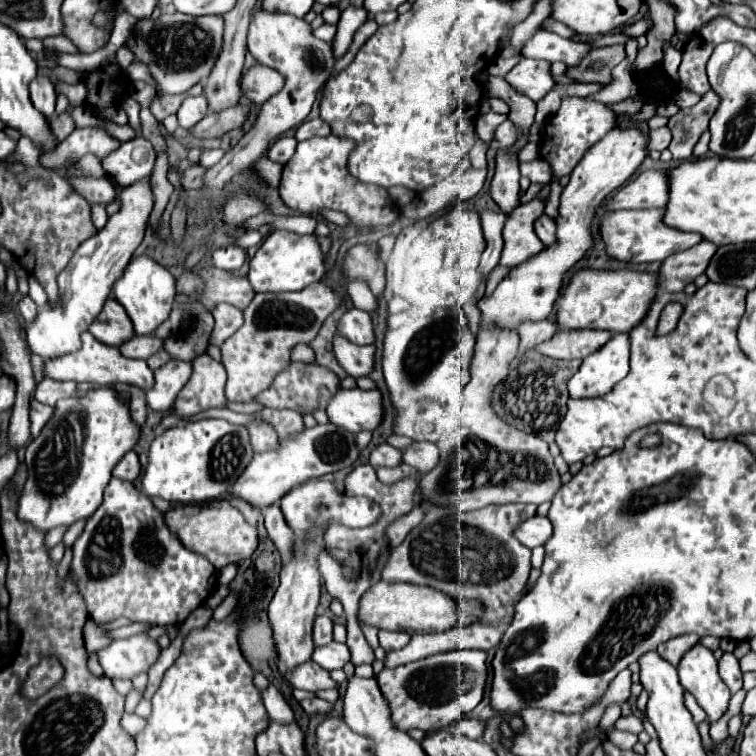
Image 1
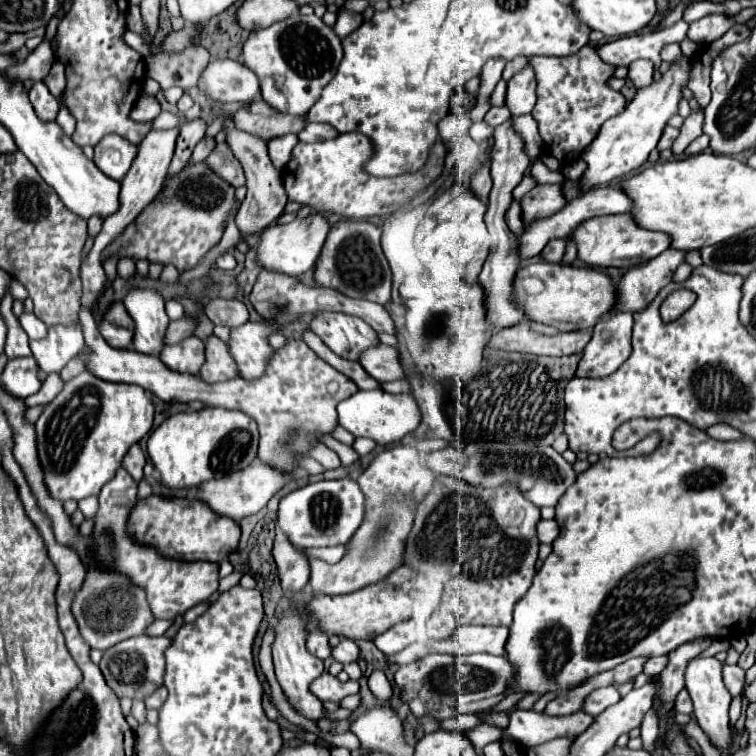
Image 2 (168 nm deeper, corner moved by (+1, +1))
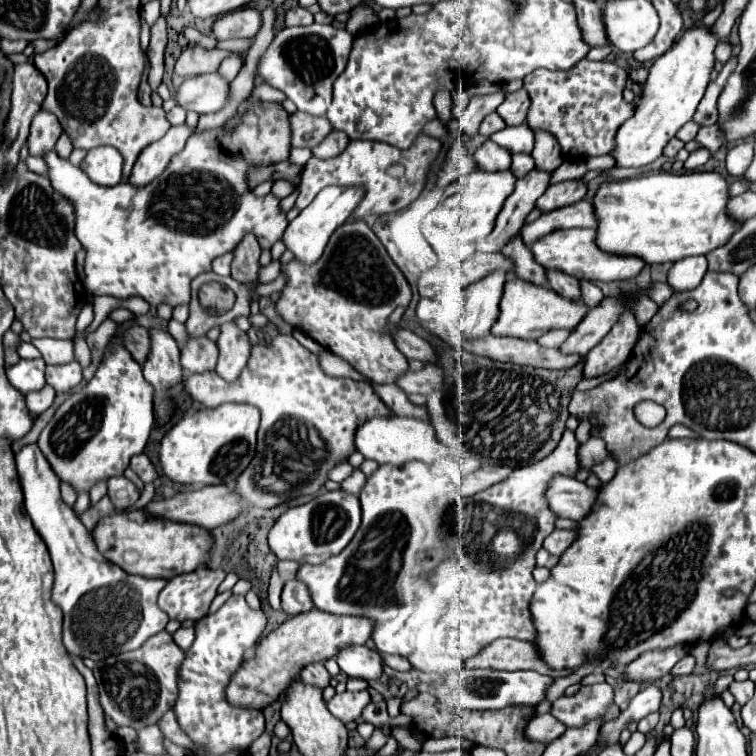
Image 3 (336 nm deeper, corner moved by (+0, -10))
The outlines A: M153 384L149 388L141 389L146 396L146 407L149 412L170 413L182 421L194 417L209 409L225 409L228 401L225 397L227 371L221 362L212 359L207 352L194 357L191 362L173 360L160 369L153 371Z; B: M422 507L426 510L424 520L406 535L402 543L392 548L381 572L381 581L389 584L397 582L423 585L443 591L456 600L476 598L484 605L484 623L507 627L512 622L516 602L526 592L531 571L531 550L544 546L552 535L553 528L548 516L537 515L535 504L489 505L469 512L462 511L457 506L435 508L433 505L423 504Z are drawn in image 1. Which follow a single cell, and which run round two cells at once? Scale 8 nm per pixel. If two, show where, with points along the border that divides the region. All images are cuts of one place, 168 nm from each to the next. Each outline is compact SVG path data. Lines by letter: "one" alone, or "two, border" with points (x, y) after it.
A: two, border (191, 362), (190, 375), (172, 401), (171, 410)
B: two, border (536, 514), (523, 520), (512, 531), (512, 534), (522, 544), (531, 549)

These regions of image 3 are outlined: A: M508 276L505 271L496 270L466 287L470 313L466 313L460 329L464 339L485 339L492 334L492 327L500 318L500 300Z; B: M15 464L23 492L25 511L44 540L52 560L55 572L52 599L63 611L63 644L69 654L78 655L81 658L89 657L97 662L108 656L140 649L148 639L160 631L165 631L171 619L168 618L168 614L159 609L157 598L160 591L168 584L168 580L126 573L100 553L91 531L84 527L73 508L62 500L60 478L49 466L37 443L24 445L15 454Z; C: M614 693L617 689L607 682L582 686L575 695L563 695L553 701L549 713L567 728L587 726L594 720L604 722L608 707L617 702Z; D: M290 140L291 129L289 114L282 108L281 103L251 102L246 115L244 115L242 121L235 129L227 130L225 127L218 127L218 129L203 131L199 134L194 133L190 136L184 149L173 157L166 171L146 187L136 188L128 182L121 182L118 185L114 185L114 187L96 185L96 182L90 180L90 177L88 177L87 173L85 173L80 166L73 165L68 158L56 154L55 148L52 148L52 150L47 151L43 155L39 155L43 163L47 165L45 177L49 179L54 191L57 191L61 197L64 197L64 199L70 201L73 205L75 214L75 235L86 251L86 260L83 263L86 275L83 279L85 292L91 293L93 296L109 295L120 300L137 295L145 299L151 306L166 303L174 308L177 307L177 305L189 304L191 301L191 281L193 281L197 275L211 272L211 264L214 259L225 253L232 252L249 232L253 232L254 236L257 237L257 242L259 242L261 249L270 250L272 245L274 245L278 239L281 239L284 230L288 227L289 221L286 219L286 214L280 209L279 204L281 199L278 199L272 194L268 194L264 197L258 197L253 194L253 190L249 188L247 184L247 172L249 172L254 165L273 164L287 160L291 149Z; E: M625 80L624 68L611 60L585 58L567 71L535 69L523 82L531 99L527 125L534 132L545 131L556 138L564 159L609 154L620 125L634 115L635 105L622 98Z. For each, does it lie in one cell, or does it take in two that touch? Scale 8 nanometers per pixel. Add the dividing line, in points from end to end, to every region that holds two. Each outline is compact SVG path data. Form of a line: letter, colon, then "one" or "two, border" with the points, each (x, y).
A: one
B: one
C: one
D: one
E: one

